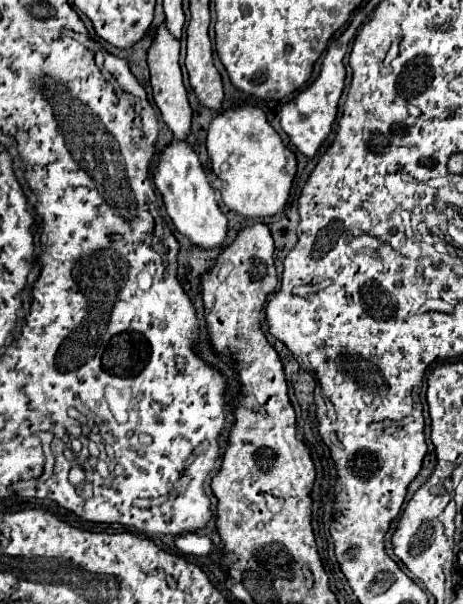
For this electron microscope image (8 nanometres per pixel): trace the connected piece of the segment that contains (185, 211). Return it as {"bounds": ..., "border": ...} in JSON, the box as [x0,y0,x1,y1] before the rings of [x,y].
{"bounds":[152,139,228,249],"border":[[[174,139],[172,143],[168,143],[160,153],[160,159],[152,167],[152,175],[154,185],[160,191],[162,201],[166,205],[166,213],[184,237],[188,237],[194,245],[200,245],[204,249],[218,247],[220,243],[224,243],[228,223],[226,215],[220,211],[214,199],[214,189],[210,187],[206,173],[198,161],[198,155],[188,145],[188,141]]]}

